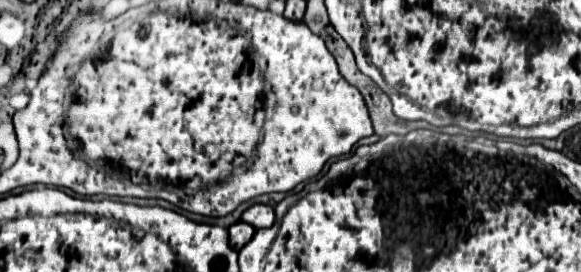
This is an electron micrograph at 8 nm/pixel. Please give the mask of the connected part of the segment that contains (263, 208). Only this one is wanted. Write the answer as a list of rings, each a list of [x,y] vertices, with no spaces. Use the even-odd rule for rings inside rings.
[[[254,204],[242,214],[242,220],[254,228],[268,228],[274,224],[274,210],[268,204]]]

